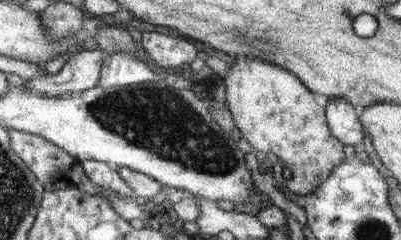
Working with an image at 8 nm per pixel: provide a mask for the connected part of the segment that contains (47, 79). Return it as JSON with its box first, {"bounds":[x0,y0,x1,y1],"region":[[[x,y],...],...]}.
{"bounds":[27,48,105,98],"region":[[[97,48],[85,49],[66,60],[63,69],[57,74],[35,76],[27,80],[27,89],[47,98],[69,98],[98,86],[101,78],[101,65],[105,52]]]}

